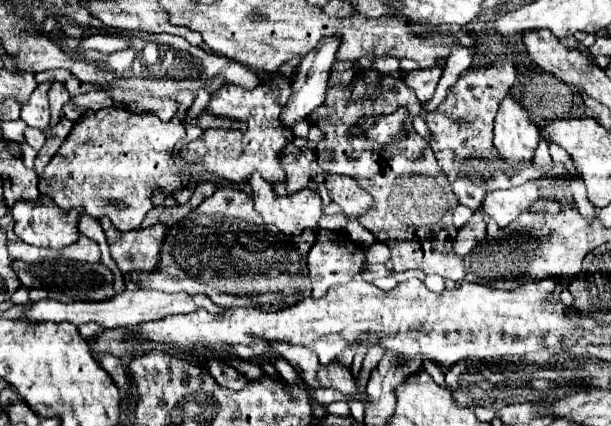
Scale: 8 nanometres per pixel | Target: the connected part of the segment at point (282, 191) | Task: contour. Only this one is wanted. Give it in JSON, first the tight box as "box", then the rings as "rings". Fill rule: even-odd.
{"box":[273,144,315,196],"rings":[[[287,144],[283,148],[283,156],[289,156],[287,164],[285,164],[285,170],[287,170],[287,182],[281,184],[281,186],[275,186],[273,190],[279,194],[279,196],[289,196],[289,194],[297,194],[297,190],[303,190],[311,178],[311,162],[315,160],[315,152],[305,148],[305,150],[299,150],[295,148],[291,152],[291,146],[293,144]]]}

